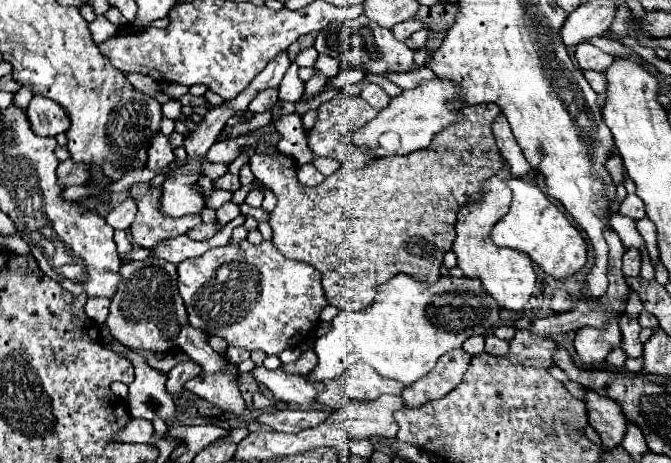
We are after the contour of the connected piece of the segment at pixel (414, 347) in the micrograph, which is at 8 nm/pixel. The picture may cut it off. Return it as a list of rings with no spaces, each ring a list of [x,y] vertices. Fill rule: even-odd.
[[[400,274],[380,284],[374,302],[360,312],[342,310],[332,328],[316,340],[314,352],[318,354],[318,366],[308,374],[308,380],[322,382],[336,378],[350,364],[370,364],[380,376],[412,386],[426,376],[436,360],[454,348],[462,348],[462,342],[476,334],[486,334],[498,326],[500,306],[488,296],[480,280],[440,276],[438,282],[428,284],[414,280],[408,274]]]

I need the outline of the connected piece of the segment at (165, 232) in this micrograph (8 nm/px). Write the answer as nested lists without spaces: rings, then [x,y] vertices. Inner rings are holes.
[[[132,184],[128,190],[130,198],[138,206],[138,214],[130,226],[132,242],[142,248],[152,248],[164,238],[185,235],[190,228],[202,223],[199,214],[186,215],[180,218],[168,218],[160,212],[160,186]]]

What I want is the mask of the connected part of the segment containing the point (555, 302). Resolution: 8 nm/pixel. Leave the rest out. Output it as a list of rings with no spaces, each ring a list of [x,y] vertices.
[[[554,292],[552,296],[552,310],[554,312],[570,312],[574,310],[574,302],[570,298],[564,298],[564,292]]]

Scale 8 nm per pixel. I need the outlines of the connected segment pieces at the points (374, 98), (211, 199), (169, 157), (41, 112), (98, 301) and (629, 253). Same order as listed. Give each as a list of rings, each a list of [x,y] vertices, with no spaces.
[[[364,80],[364,88],[362,88],[362,98],[364,98],[370,106],[374,106],[376,110],[386,108],[386,106],[388,106],[388,100],[390,100],[390,96],[388,96],[380,86],[370,84],[370,82],[366,82],[366,80]]]
[[[218,188],[212,190],[212,194],[206,198],[206,206],[210,206],[212,210],[218,210],[223,204],[229,202],[232,197],[232,192],[230,191],[220,191]]]
[[[156,132],[156,136],[152,138],[152,144],[148,146],[148,168],[162,172],[162,168],[166,168],[172,160],[174,160],[174,154],[172,154],[170,140],[160,132]]]
[[[34,94],[26,108],[26,114],[34,134],[38,136],[56,136],[60,132],[66,132],[70,124],[68,114],[60,108],[60,104],[40,94]]]
[[[88,298],[84,308],[92,320],[96,320],[98,324],[104,324],[108,316],[108,306],[110,306],[110,298]]]
[[[626,248],[624,256],[622,256],[622,272],[626,278],[630,276],[638,276],[641,271],[642,257],[641,253],[636,248]]]

